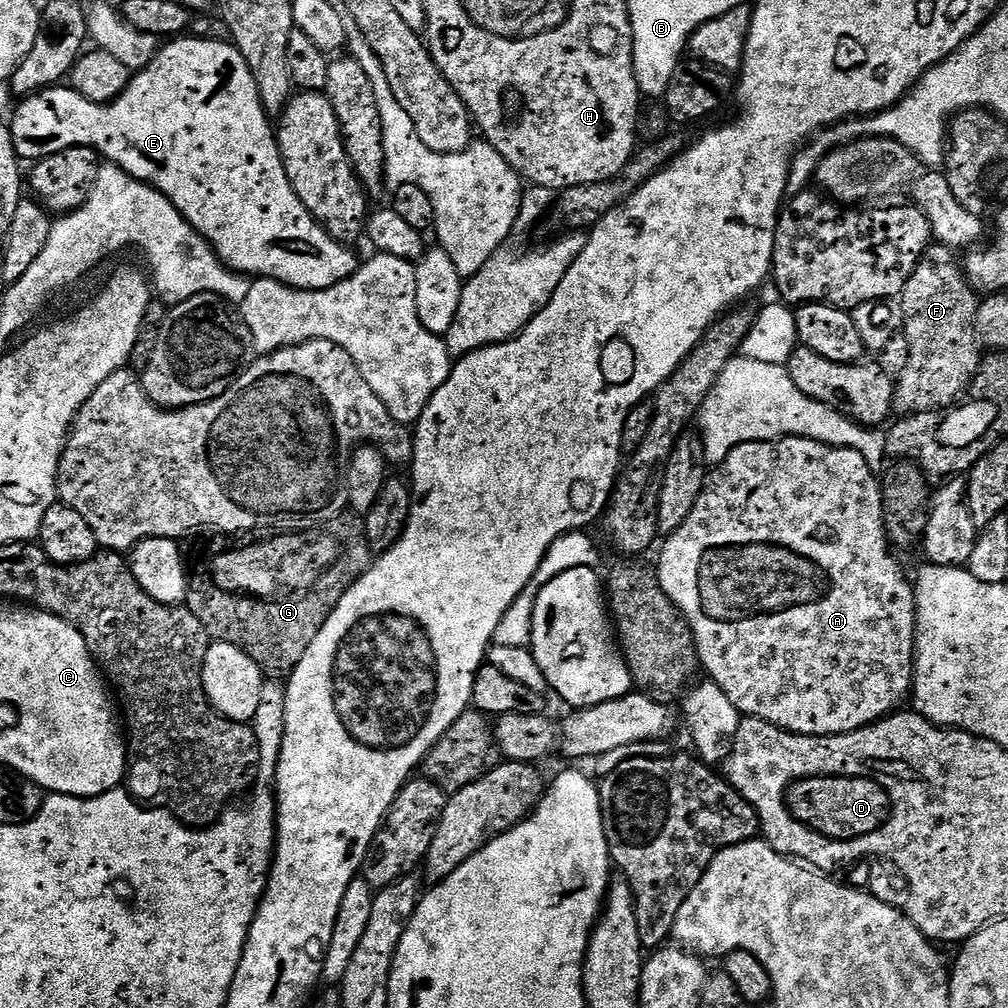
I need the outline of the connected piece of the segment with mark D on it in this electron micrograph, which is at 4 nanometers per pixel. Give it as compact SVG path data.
M808 776L788 785L788 812L796 821L831 840L850 841L887 825L892 800L880 784L866 776Z

